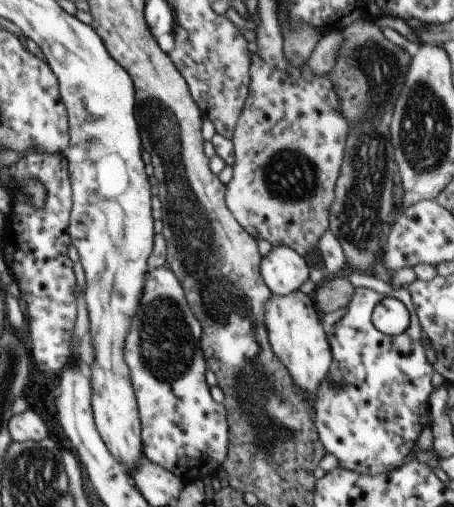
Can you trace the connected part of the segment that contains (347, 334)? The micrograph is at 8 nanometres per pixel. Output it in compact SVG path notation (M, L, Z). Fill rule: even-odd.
M407 286L393 289L384 296L391 296L405 304L410 312L409 328L403 334L395 336L379 332L372 323L372 312L375 305L381 302L383 295L373 289L355 288L348 304L349 312L333 326L325 327L333 360L326 384L317 389L317 402L313 412L319 440L326 452L333 454L341 467L373 476L399 468L405 457L413 452L419 435L425 427L430 426L429 399L435 389L432 383L434 366L425 357L425 349L421 345L422 326ZM335 382L341 382L343 387L337 388L333 385Z

